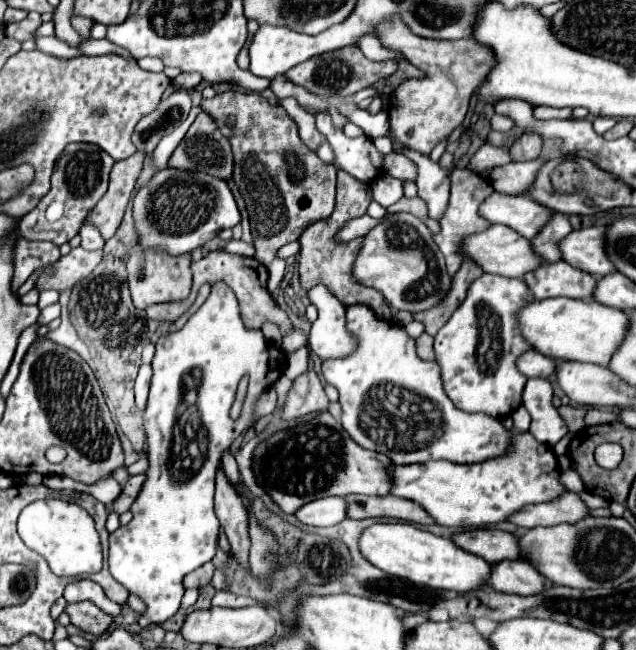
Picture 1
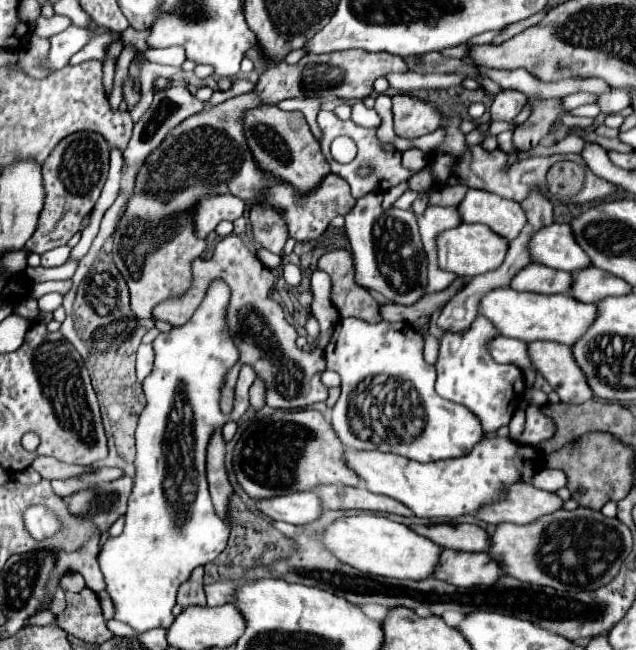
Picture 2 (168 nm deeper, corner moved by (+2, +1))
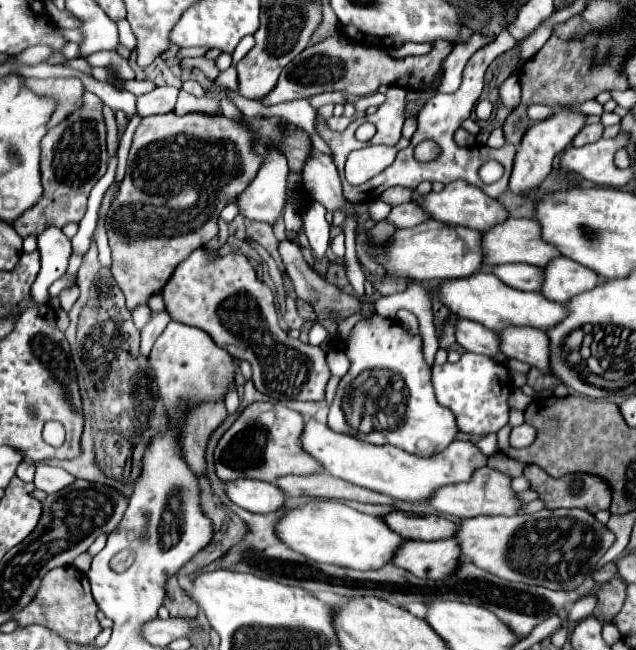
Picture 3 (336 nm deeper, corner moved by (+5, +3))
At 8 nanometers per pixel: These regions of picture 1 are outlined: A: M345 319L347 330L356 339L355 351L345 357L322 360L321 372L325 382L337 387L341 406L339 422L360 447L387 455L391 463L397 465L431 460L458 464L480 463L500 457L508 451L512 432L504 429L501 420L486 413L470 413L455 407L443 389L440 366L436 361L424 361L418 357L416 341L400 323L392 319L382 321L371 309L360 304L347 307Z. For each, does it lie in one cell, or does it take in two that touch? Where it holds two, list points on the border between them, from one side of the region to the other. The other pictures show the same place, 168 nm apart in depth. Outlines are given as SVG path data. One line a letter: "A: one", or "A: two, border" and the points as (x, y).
A: one

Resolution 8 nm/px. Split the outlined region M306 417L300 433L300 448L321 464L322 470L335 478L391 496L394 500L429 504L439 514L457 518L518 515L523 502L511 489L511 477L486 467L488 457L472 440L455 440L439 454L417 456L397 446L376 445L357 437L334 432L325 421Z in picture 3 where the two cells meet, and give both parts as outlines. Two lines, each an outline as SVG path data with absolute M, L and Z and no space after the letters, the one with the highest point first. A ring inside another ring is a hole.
M317 416L306 417L303 432L300 433L300 448L331 476L391 496L395 501L425 503L436 488L468 481L475 469L486 467L488 461L473 439L455 440L439 454L424 457L410 454L391 444L371 444L354 436L334 432L325 421L317 422L318 419Z
M488 467L476 468L471 479L458 484L446 484L436 488L426 500L431 508L435 508L439 514L451 514L457 518L475 516L513 516L518 515L523 502L518 499L514 489L511 489L511 477L498 470Z

